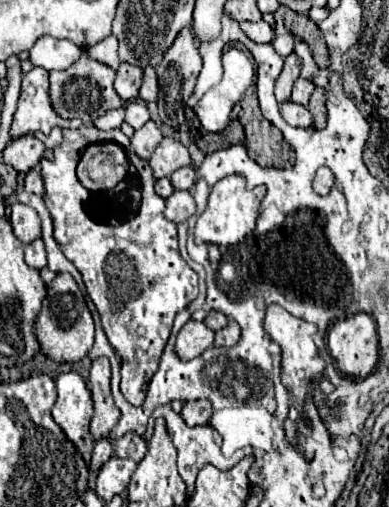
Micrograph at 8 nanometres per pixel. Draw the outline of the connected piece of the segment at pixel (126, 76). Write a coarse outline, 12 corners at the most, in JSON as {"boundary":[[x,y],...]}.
{"boundary":[[120,63],[116,93],[124,101],[136,99],[142,67]]}

